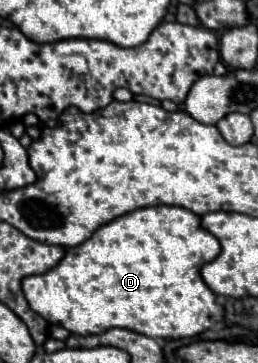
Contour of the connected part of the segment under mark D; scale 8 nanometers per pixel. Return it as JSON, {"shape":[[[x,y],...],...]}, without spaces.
{"shape":[[[180,206],[138,208],[100,226],[82,246],[66,250],[66,256],[46,274],[22,280],[30,308],[50,324],[66,328],[70,334],[102,334],[110,328],[126,328],[150,338],[192,338],[222,320],[224,308],[216,304],[216,294],[204,284],[200,268],[220,254],[220,242],[200,226],[200,218]]]}

